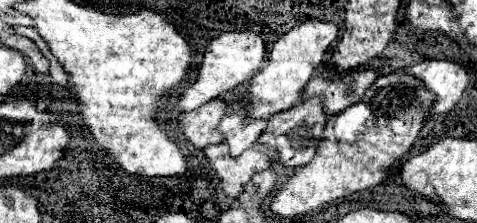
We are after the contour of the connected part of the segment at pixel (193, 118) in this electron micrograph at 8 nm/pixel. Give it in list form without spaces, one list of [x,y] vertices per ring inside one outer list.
[[[212,100],[212,102],[188,112],[188,114],[180,114],[178,126],[180,126],[182,134],[186,136],[186,140],[194,148],[202,150],[208,144],[222,142],[224,136],[216,130],[216,126],[224,114],[226,114],[226,104],[222,100]]]

